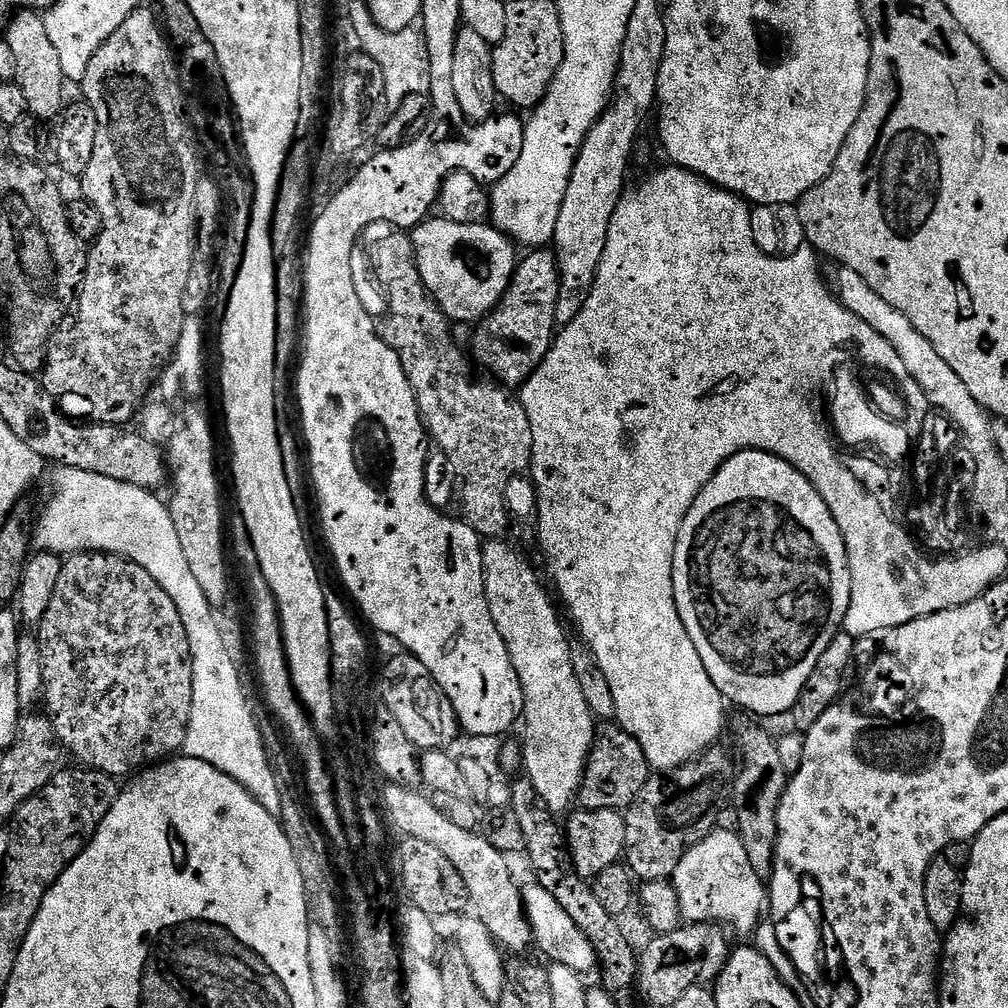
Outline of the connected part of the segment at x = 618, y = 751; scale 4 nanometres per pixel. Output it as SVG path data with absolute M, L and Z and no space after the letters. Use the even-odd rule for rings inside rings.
M604 722L596 729L596 737L584 767L584 777L580 783L578 804L584 810L627 810L638 798L638 790L646 786L650 769L646 754L638 746L636 739L619 723Z

